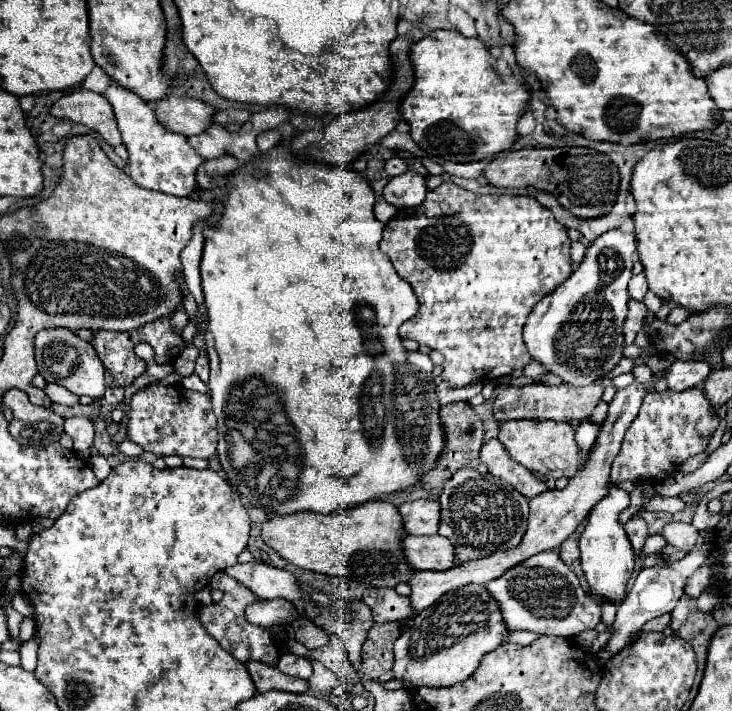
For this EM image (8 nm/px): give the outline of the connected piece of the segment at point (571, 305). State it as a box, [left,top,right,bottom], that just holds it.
[523,230,637,386]

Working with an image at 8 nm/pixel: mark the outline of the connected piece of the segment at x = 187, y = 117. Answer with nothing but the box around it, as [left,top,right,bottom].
[155,96,215,136]

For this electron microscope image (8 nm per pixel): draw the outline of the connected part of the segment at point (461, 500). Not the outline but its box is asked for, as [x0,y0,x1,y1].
[439,468,529,562]

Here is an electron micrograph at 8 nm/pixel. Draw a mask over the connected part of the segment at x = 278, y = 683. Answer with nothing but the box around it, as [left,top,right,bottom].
[247,662,309,692]

